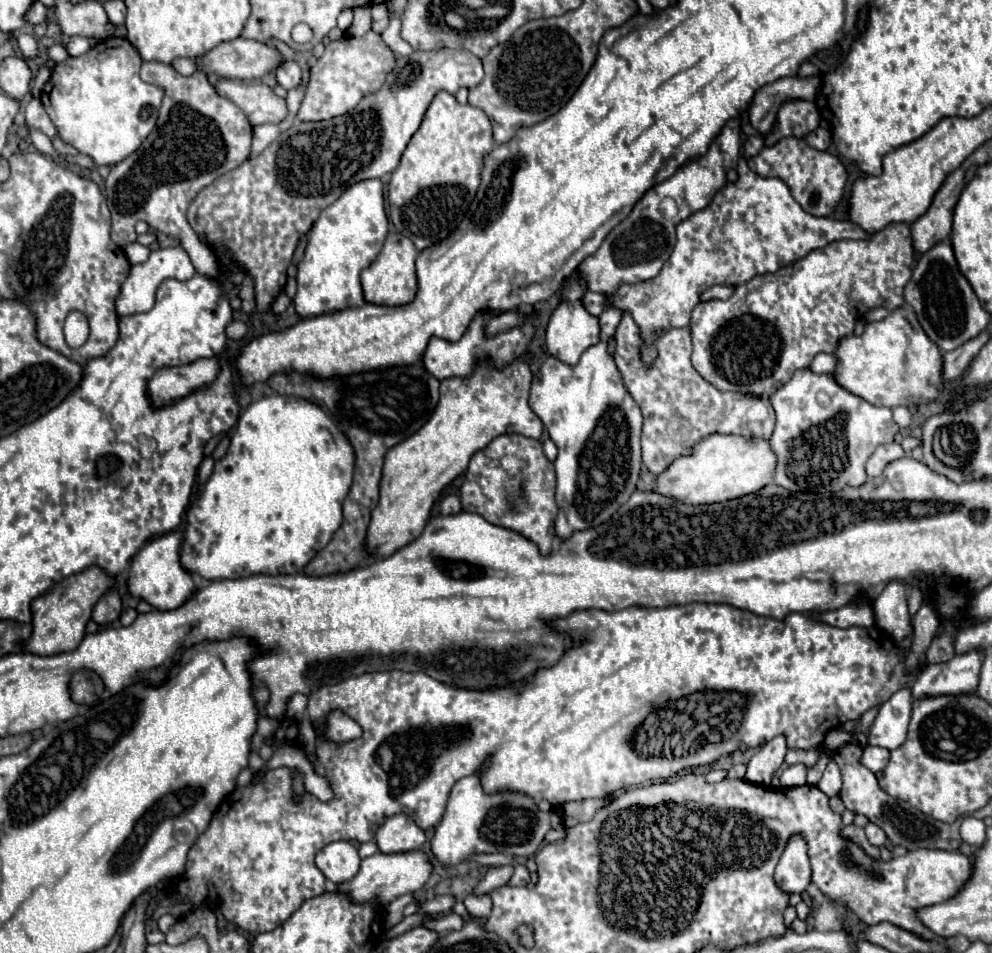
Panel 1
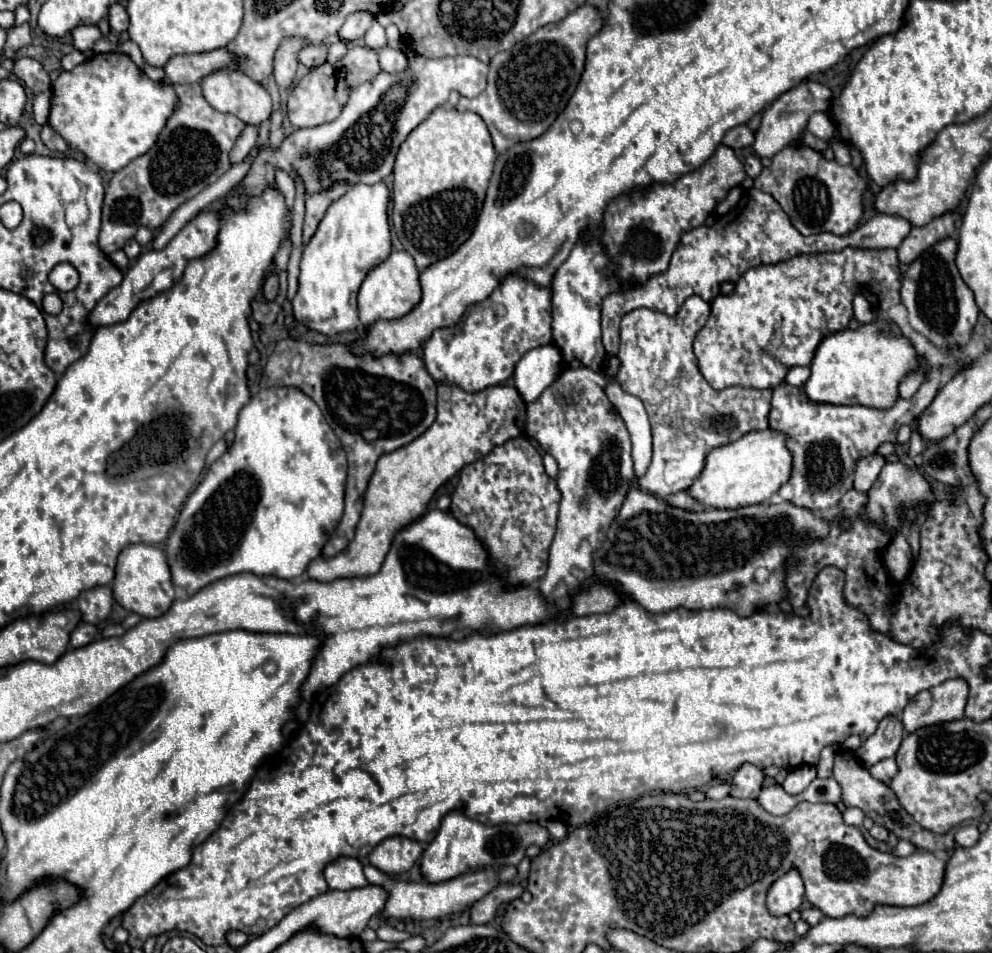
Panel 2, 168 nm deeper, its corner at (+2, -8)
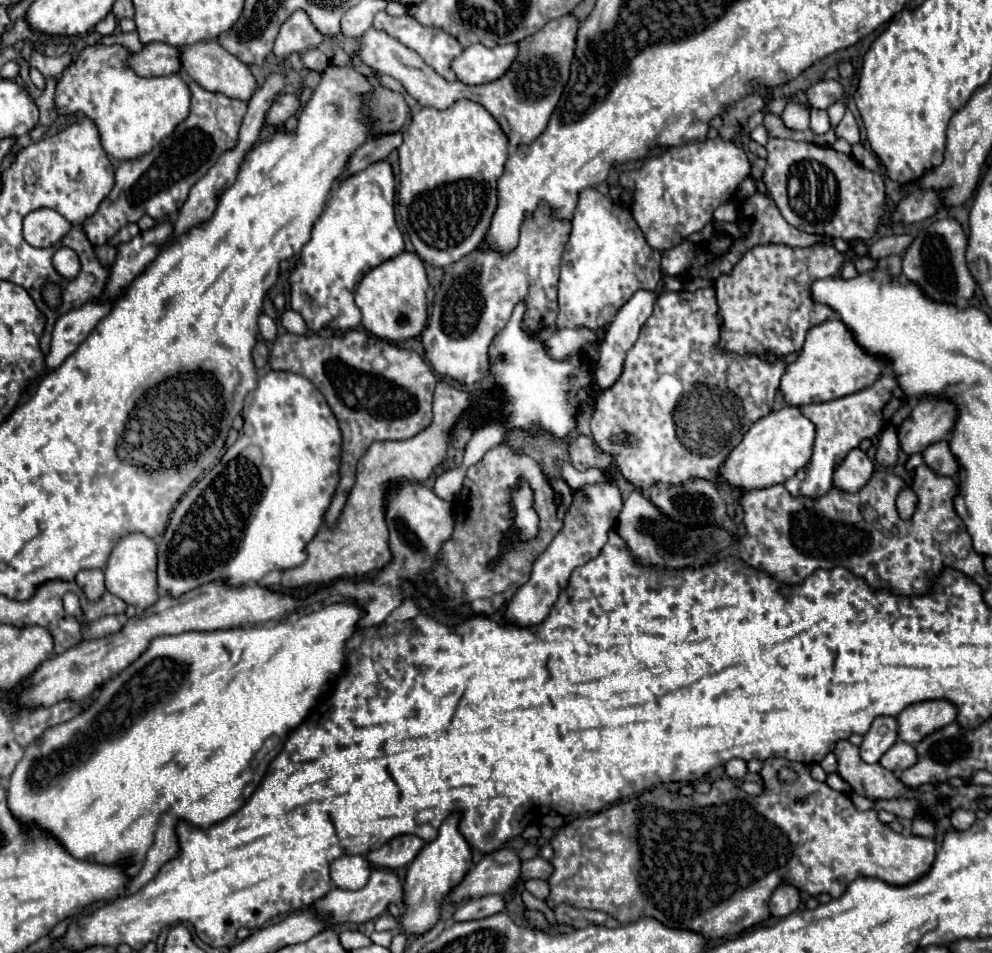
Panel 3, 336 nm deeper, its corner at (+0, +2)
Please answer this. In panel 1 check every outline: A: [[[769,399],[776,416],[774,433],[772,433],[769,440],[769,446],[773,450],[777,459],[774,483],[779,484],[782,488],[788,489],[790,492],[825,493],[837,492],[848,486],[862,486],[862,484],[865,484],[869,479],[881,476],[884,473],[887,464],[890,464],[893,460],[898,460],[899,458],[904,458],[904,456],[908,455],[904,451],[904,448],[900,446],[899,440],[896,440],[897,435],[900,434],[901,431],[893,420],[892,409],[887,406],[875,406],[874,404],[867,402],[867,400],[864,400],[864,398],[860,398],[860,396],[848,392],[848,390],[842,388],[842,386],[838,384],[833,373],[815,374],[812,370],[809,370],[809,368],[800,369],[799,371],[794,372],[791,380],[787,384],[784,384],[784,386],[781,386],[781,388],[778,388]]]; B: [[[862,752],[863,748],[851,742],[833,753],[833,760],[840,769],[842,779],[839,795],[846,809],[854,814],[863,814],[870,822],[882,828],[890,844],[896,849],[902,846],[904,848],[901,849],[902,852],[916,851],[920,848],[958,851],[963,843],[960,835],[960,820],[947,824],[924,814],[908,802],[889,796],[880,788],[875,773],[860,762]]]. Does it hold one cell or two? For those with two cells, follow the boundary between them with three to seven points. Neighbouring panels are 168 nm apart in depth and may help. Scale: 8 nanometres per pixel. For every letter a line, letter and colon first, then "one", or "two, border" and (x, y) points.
A: two, border (895, 440), (882, 443), (867, 458), (865, 471), (869, 478)
B: one

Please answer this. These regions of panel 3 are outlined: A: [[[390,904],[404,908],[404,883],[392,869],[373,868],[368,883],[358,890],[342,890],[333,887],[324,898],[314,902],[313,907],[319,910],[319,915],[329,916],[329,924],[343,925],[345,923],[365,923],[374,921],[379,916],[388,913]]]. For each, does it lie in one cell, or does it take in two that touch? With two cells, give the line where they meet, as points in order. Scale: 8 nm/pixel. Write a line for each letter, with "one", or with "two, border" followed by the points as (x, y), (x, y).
A: one

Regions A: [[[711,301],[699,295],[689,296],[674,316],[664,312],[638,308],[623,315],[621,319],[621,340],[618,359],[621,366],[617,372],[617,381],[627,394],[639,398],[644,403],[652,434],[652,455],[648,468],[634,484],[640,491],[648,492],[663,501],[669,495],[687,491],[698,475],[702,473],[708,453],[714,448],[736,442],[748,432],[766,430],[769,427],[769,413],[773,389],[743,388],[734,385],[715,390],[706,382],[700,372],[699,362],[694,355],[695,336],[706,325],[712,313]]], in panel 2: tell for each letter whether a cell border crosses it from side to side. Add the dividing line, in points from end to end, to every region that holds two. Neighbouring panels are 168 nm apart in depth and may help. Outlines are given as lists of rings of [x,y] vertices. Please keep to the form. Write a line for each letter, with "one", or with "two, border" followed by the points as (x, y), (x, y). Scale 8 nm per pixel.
A: one

